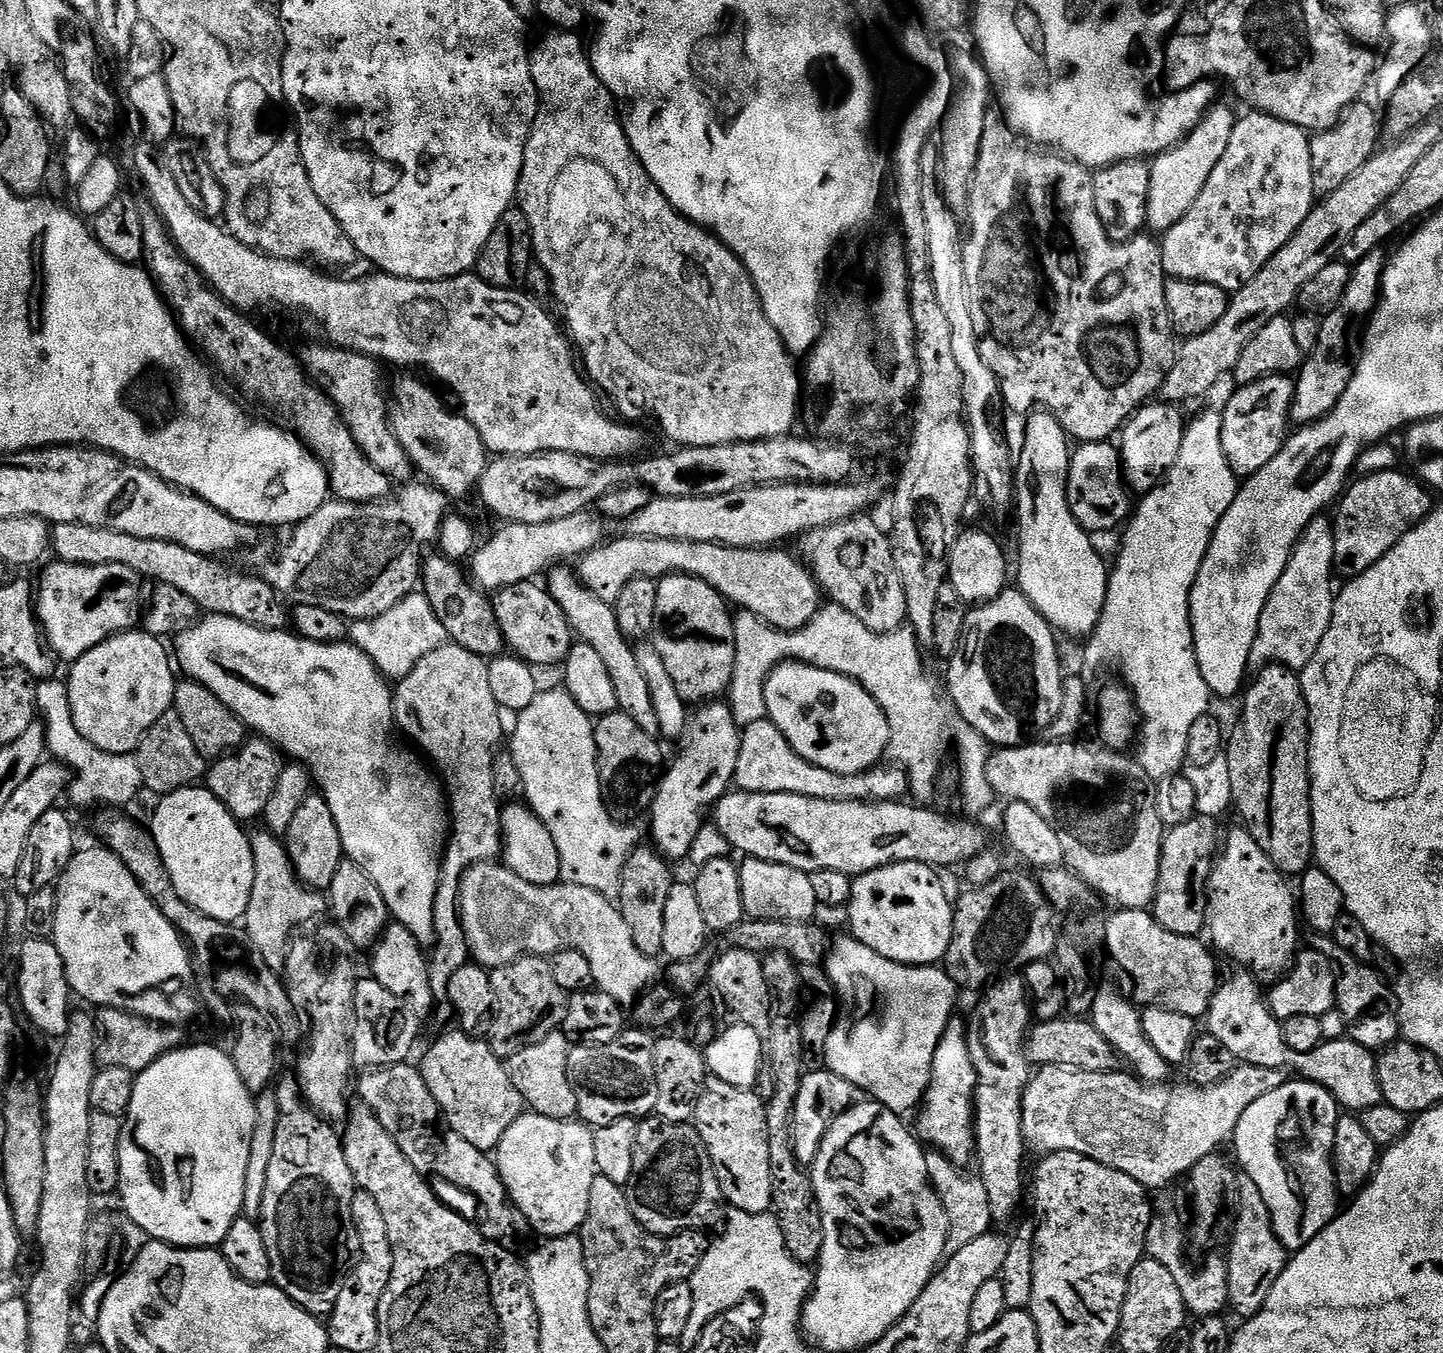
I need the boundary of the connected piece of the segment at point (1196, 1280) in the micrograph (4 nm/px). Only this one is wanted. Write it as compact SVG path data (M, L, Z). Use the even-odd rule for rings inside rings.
M1157 1211L1152 1217L1152 1225L1148 1228L1147 1255L1153 1260L1162 1262L1162 1266L1166 1266L1166 1270L1174 1274L1174 1282L1178 1282L1178 1290L1182 1290L1184 1304L1193 1317L1221 1315L1228 1308L1227 1259L1220 1254L1209 1255L1205 1259L1209 1260L1195 1272L1184 1257L1184 1248L1186 1252L1186 1228L1185 1225L1184 1228L1180 1225L1179 1214Z

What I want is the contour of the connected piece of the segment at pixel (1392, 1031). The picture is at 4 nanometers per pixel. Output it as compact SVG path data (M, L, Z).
M1316 934L1311 937L1311 951L1321 952L1322 955L1332 963L1338 975L1336 977L1336 1008L1342 1014L1342 1018L1346 1018L1346 1026L1348 1027L1347 1035L1354 1042L1358 1042L1362 1047L1369 1050L1383 1050L1389 1048L1391 1044L1397 1043L1401 1039L1400 1034L1400 999L1396 996L1396 989L1390 983L1387 984L1378 973L1371 967L1371 963L1354 958L1346 950L1342 950L1342 946L1338 946L1338 942L1333 940L1331 935Z

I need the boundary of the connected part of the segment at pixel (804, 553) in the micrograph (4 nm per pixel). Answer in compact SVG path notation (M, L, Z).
M871 515L851 516L825 528L815 528L799 537L799 555L810 565L816 583L831 603L842 606L872 632L893 632L905 627L906 590L894 566L889 533L871 520Z

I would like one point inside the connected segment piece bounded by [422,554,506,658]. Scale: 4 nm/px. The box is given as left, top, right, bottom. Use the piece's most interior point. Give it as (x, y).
(469, 620)

